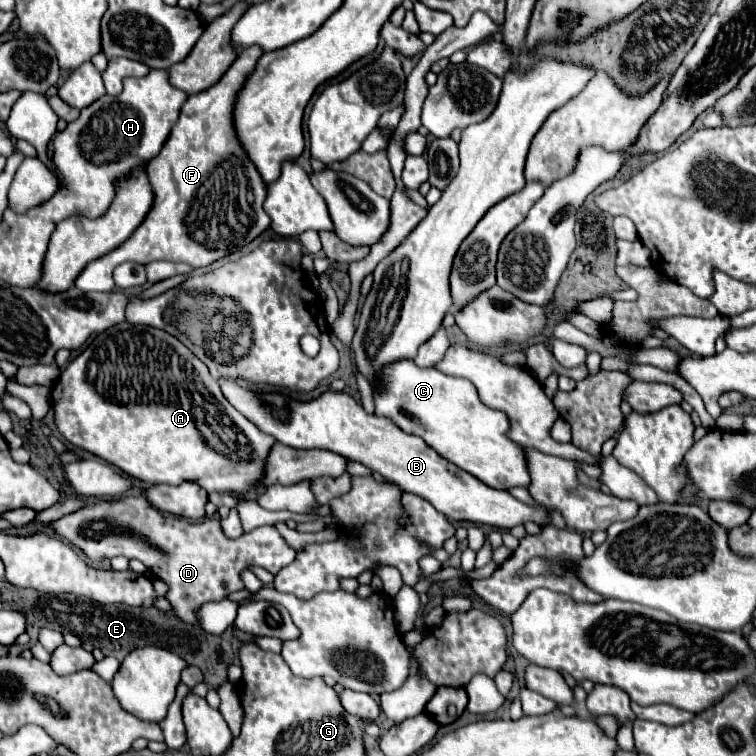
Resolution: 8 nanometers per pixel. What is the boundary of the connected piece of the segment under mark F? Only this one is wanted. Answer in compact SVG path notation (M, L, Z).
M260 46L244 48L218 84L186 100L168 144L164 144L160 156L148 166L154 188L152 210L124 244L92 260L78 274L76 288L84 292L112 292L112 272L122 262L150 264L152 260L168 260L202 268L250 244L270 226L270 216L262 208L266 184L232 128L238 92L262 54Z

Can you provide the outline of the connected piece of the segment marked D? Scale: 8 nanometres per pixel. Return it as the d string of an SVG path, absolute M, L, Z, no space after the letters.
M126 496L98 506L86 506L74 514L54 520L50 530L58 538L64 538L72 546L80 548L92 562L110 560L112 552L114 556L126 556L130 560L140 560L144 566L154 566L152 572L170 586L166 598L172 602L176 614L190 624L196 622L194 612L204 602L224 600L230 592L242 590L244 584L240 580L240 572L248 566L262 566L270 574L278 574L296 558L296 552L274 526L260 526L232 540L224 536L218 518L192 522L166 516L150 506L142 496Z

